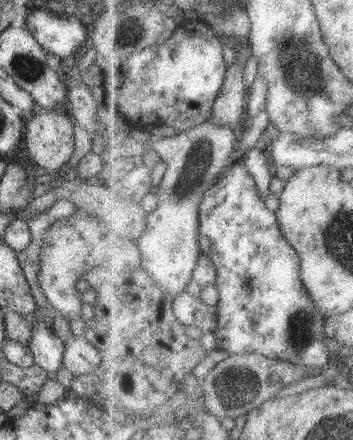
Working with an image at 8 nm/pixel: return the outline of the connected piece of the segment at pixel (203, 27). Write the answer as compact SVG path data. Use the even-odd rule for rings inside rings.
M202 17L200 20L190 19L187 23L180 24L176 32L164 43L156 43L129 58L90 66L91 74L102 105L109 105L110 110L116 110L118 106L116 115L123 126L135 126L134 134L141 135L162 125L171 126L183 133L207 123L215 115L215 106L223 91L229 71L228 62L224 58L224 45L224 40Z

